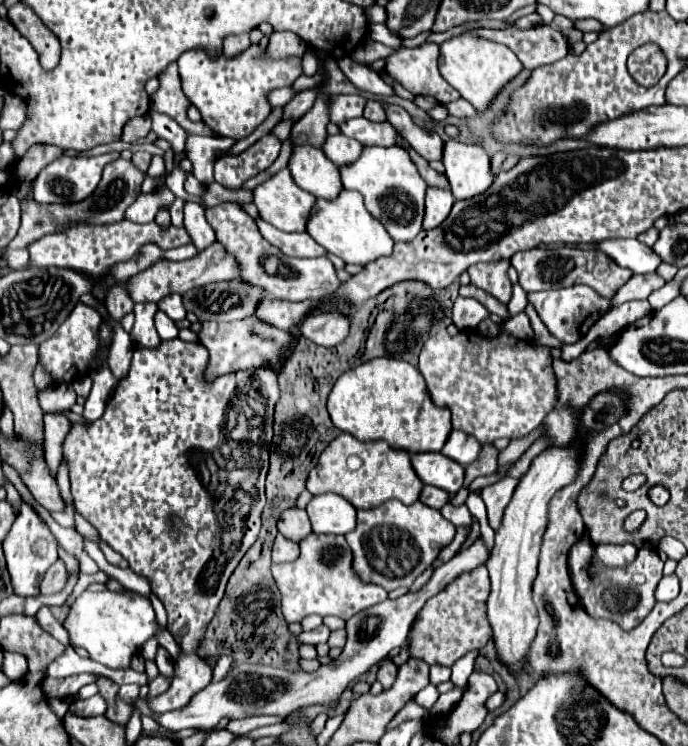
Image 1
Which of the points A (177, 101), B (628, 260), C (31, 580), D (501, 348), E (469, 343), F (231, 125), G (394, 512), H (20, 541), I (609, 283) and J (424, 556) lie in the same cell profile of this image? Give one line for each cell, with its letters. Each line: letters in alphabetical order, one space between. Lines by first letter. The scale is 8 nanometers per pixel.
A
B
C H
D E
F
G J
I

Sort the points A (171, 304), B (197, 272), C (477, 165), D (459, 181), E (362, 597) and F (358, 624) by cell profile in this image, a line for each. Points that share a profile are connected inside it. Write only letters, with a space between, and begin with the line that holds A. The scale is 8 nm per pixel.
A
B
C D
E
F

